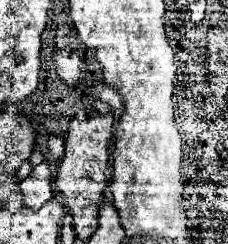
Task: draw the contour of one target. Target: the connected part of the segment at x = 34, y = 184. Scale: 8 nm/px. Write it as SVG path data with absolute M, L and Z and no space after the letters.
M44 162L44 164L36 166L30 172L30 176L20 182L20 190L22 190L24 206L28 206L32 210L38 210L42 204L52 200L52 186L50 186L50 168L48 168L48 164Z

